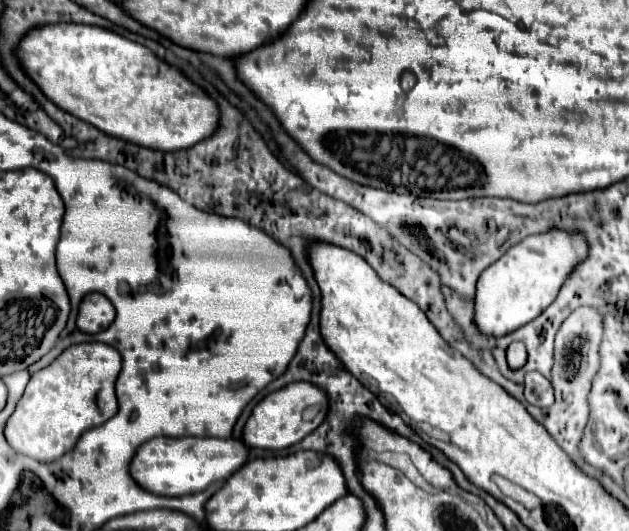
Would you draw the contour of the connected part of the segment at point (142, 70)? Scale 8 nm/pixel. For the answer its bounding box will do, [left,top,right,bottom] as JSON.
[17,24,219,152]

